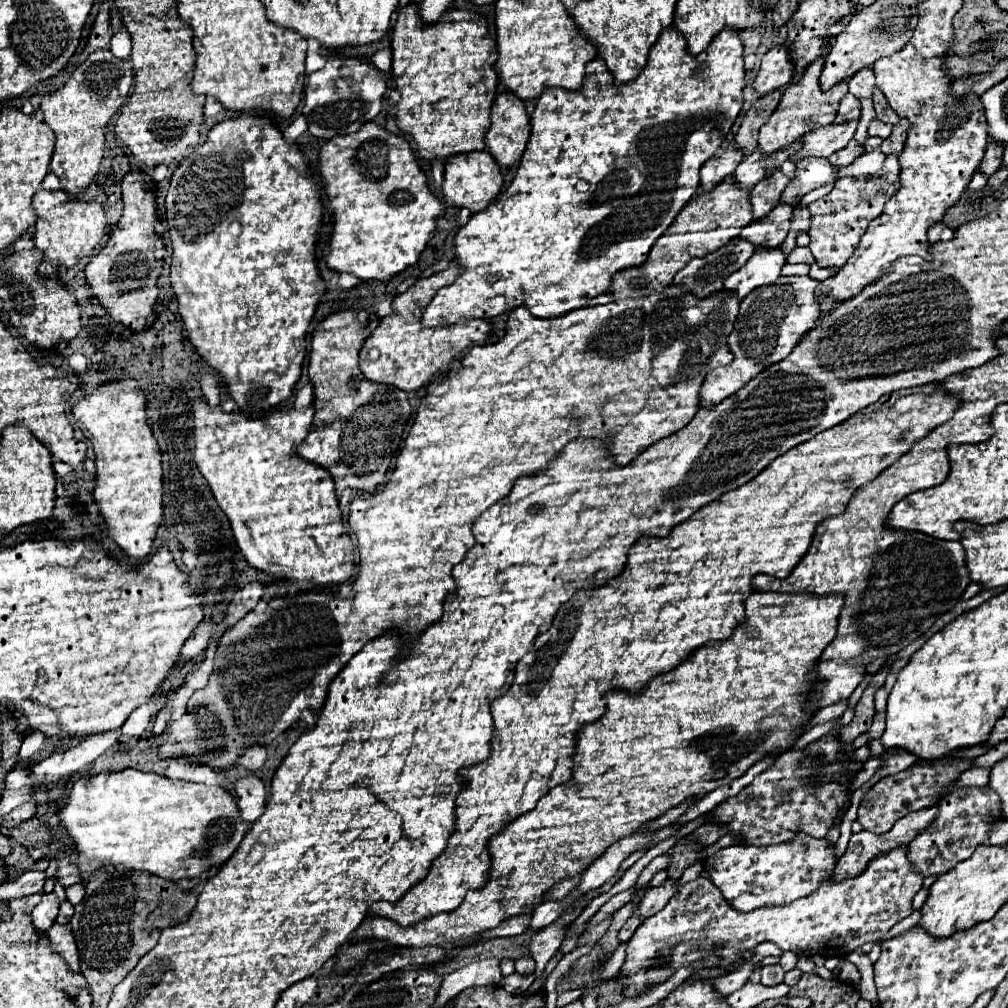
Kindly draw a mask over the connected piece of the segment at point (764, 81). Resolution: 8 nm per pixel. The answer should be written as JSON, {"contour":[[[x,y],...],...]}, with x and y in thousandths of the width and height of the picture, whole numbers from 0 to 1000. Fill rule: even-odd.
{"contour":[[[768,46],[758,58],[756,58],[756,65],[754,71],[748,79],[748,89],[758,95],[766,89],[772,89],[780,83],[784,83],[788,75],[788,63],[782,56],[780,46]]]}

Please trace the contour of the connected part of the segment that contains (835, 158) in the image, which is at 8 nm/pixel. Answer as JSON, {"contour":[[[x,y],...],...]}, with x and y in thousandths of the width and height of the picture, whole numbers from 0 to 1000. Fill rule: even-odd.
{"contour":[[[845,139],[839,147],[835,147],[835,149],[831,149],[831,151],[827,151],[825,155],[823,155],[823,161],[827,163],[827,165],[831,165],[831,167],[835,167],[835,165],[841,165],[841,163],[845,163],[847,159],[849,159],[849,155],[853,155],[857,151],[857,147],[849,141],[849,139]]]}

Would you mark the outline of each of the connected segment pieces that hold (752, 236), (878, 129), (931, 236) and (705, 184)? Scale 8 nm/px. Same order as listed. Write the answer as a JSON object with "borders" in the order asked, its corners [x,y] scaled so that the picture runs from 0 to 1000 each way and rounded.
{"borders":[[[[772,202],[760,216],[744,220],[734,228],[734,236],[740,236],[748,244],[758,246],[772,246],[784,228],[784,216],[786,216],[788,204]]],[[[867,117],[865,123],[863,123],[863,127],[861,127],[861,133],[863,133],[863,135],[871,135],[871,137],[875,137],[875,139],[879,139],[879,137],[883,135],[883,131],[885,131],[885,125],[873,121],[871,117]]],[[[927,222],[925,226],[923,226],[923,230],[921,230],[921,238],[923,238],[923,242],[929,242],[929,240],[933,240],[933,238],[942,238],[942,236],[946,236],[946,230],[938,224],[938,222]]],[[[722,147],[716,153],[700,159],[700,163],[694,169],[694,185],[688,192],[688,196],[704,190],[708,185],[712,185],[722,175],[726,175],[734,161],[736,161],[736,151],[732,147]]]]}

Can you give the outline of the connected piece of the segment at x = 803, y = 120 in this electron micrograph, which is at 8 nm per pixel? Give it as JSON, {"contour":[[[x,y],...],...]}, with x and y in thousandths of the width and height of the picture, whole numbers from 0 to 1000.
{"contour":[[[817,58],[806,62],[806,63],[798,69],[798,75],[794,77],[794,81],[784,83],[784,85],[778,87],[778,97],[774,99],[772,109],[768,109],[768,113],[764,115],[764,119],[754,127],[752,147],[754,147],[756,153],[766,155],[766,153],[770,153],[772,149],[782,147],[784,143],[794,141],[798,133],[802,133],[802,131],[806,131],[806,129],[810,129],[810,127],[813,127],[813,125],[819,125],[819,123],[825,123],[825,121],[827,121],[829,111],[831,111],[831,103],[833,103],[835,95],[841,91],[841,83],[839,83],[839,81],[833,81],[833,83],[829,83],[825,89],[815,91],[815,89],[813,89],[813,83],[812,83],[815,65],[817,65]]]}

